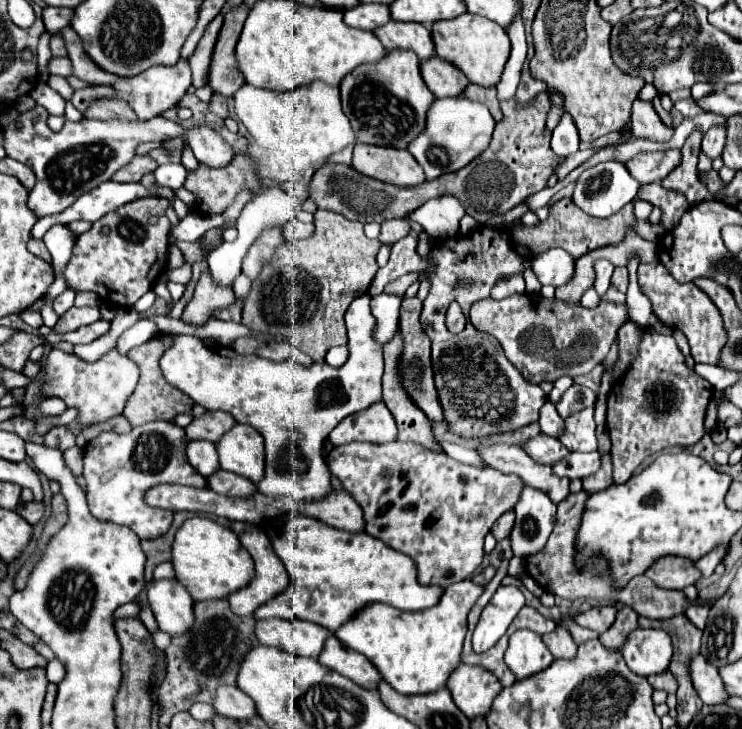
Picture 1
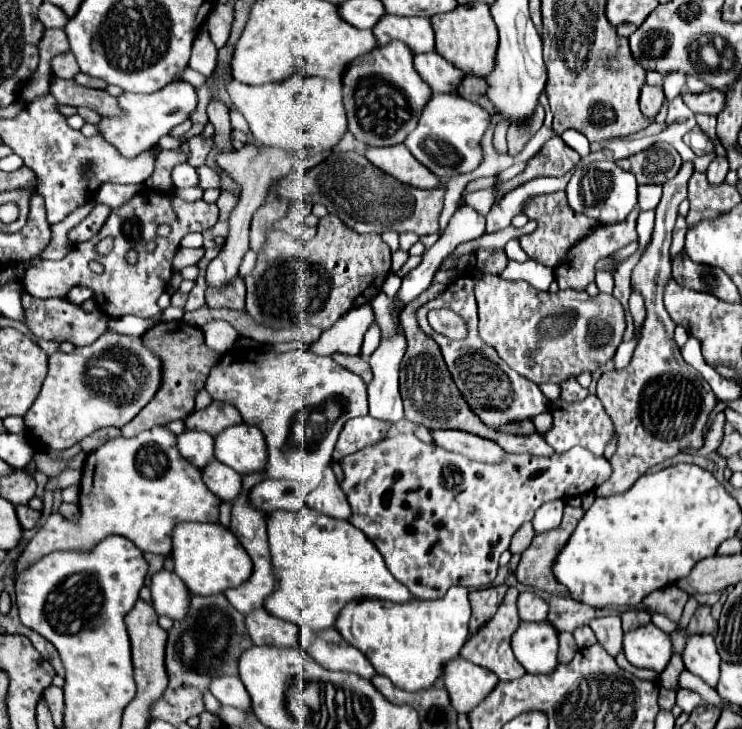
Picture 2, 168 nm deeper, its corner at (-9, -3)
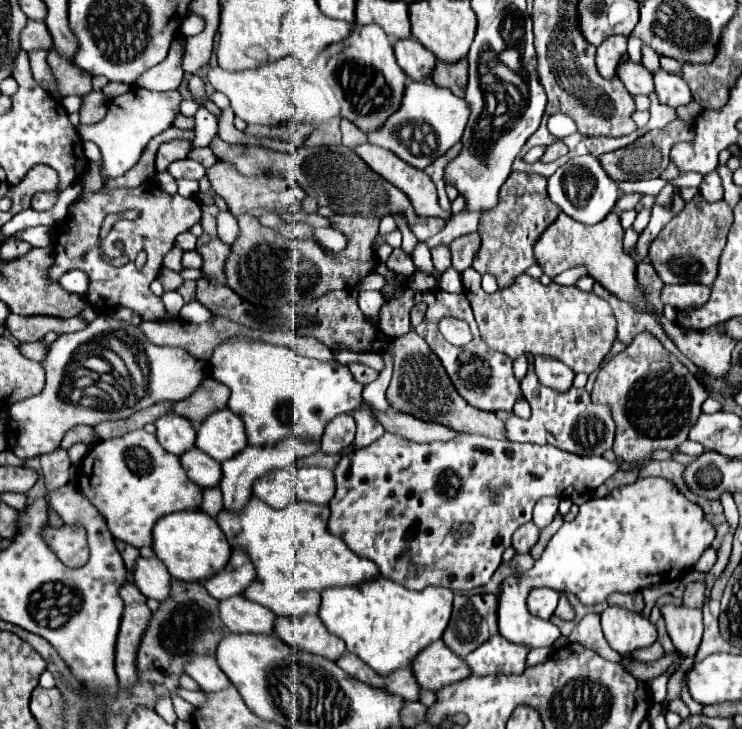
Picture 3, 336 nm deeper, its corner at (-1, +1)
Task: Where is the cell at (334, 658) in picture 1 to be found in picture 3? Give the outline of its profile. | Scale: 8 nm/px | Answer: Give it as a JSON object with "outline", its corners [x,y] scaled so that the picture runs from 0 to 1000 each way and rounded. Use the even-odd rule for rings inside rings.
{"outline":[[[429,845],[375,848],[369,867],[375,875],[380,875],[394,889],[437,900],[447,908],[453,908],[456,900],[466,894],[466,883],[456,872],[442,867],[442,861],[434,856]]]}

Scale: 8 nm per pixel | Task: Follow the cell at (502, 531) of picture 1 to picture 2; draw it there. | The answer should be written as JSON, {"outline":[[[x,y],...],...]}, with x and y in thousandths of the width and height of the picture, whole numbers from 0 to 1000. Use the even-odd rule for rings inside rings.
{"outline":[[[714,716],[704,719],[701,727],[698,727],[698,730],[693,733],[693,738],[690,738],[687,757],[690,757],[690,760],[704,760],[704,757],[717,746],[717,738],[720,738],[720,735],[722,735],[722,730],[720,730],[717,719],[714,719]]]}

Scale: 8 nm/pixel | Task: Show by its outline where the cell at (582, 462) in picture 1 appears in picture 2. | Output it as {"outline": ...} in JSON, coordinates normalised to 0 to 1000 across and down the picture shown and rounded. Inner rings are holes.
{"outline":[[[534,595],[509,609],[493,612],[458,631],[464,658],[458,661],[474,697],[472,719],[485,724],[509,752],[534,796],[553,807],[563,823],[590,823],[606,804],[650,807],[666,798],[671,765],[685,754],[693,730],[720,711],[720,702],[741,686],[784,680],[803,672],[825,653],[825,639],[814,626],[801,626],[790,615],[771,615],[744,626],[682,623],[671,636],[633,631],[585,609],[563,604],[558,595]]]}

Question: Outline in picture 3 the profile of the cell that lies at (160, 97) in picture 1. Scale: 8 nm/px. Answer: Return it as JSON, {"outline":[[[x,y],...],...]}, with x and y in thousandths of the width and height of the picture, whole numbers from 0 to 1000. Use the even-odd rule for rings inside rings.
{"outline":[[[178,118],[170,129],[162,129],[148,137],[140,165],[129,170],[108,170],[105,184],[111,187],[111,192],[124,192],[135,203],[143,244],[156,244],[170,239],[189,219],[189,211],[202,195],[202,189],[232,173],[232,167],[243,156],[243,140],[245,132],[240,123],[208,126]]]}

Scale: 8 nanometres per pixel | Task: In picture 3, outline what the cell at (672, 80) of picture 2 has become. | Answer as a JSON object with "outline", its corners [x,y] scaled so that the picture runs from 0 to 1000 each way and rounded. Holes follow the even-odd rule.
{"outline":[[[871,63],[865,66],[865,88],[868,88],[868,93],[876,96],[879,102],[889,96],[889,80],[887,80],[887,74],[884,74],[879,66],[871,66]]]}

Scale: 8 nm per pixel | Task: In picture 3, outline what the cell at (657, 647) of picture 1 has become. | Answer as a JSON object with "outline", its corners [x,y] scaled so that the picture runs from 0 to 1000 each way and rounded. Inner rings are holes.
{"outline":[[[819,831],[811,840],[811,864],[822,889],[833,897],[852,897],[887,878],[884,859],[873,848],[857,840],[844,840],[841,834]]]}

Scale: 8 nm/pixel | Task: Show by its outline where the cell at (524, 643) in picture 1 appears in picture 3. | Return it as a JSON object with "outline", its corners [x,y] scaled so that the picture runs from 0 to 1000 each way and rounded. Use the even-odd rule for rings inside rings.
{"outline":[[[892,653],[860,656],[854,664],[830,669],[811,683],[795,683],[782,694],[779,708],[771,716],[760,716],[757,724],[744,735],[733,760],[714,785],[709,785],[706,790],[682,793],[677,798],[674,826],[671,826],[674,870],[685,881],[704,883],[712,892],[733,889],[733,886],[741,889],[749,881],[749,875],[756,872],[756,867],[741,850],[725,848],[712,840],[709,818],[714,807],[720,804],[752,807],[774,815],[790,831],[809,829],[827,812],[854,815],[873,804],[914,796],[916,790],[922,790],[927,782],[935,779],[935,774],[941,771],[946,757],[957,752],[962,738],[965,738],[965,724],[954,716],[949,700],[941,691],[930,689],[916,672],[911,672],[911,667],[900,656]]]}

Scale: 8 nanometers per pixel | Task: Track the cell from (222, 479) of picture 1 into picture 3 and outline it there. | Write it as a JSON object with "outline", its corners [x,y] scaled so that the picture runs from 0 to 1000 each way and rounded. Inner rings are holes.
{"outline":[[[267,615],[251,620],[243,628],[243,634],[245,634],[251,650],[256,653],[256,658],[261,664],[267,664],[270,669],[291,669],[291,667],[296,667],[296,658],[299,658],[296,634],[278,626]]]}

